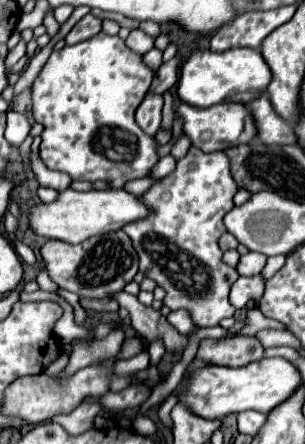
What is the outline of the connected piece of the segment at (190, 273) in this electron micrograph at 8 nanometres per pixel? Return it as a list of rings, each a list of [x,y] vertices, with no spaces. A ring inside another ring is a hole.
[[[191,147],[189,153],[177,161],[177,169],[159,179],[145,195],[145,203],[153,209],[153,213],[147,219],[141,219],[137,223],[129,223],[123,231],[131,237],[133,247],[139,253],[139,271],[153,279],[159,287],[165,289],[163,303],[171,309],[185,309],[191,315],[191,321],[195,327],[215,327],[221,319],[233,317],[235,307],[229,303],[229,291],[231,285],[237,281],[239,273],[235,267],[229,267],[223,263],[221,255],[223,251],[217,247],[219,237],[225,233],[223,217],[229,209],[233,209],[233,195],[237,191],[237,183],[233,181],[229,173],[229,159],[223,151],[205,153],[197,147]]]

